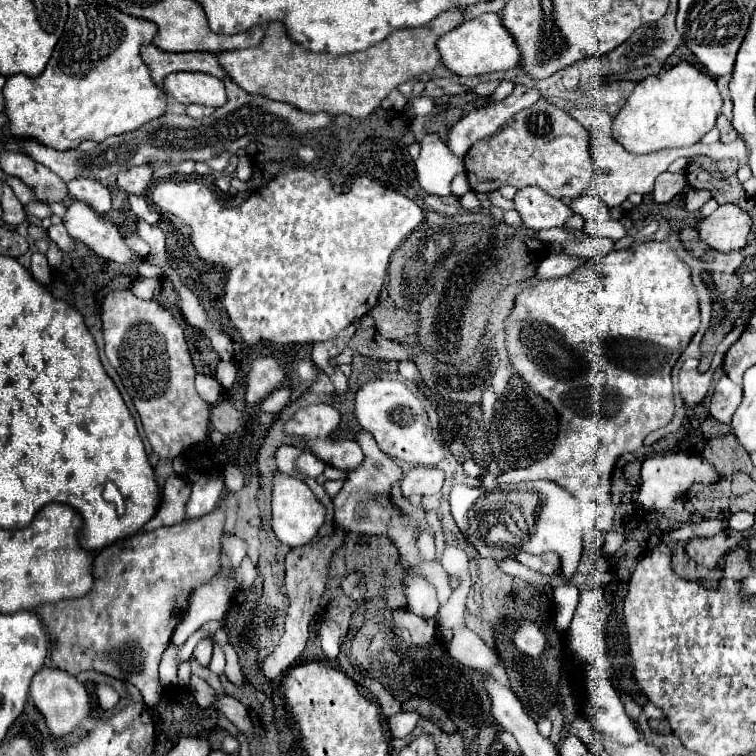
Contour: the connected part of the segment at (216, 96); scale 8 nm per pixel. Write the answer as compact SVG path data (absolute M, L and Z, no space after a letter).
M172 73L164 77L164 91L184 105L196 103L196 105L208 105L208 107L222 107L224 101L228 101L224 81L212 75L204 75L204 73Z

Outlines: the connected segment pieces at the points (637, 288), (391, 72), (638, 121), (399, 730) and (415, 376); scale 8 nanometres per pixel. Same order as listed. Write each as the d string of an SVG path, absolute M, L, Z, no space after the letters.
M646 241L622 251L610 251L606 257L596 259L596 261L588 261L584 265L580 265L572 275L568 277L560 277L560 279L550 279L550 281L540 281L536 285L532 285L530 289L524 289L514 305L512 315L508 317L506 323L506 349L510 353L514 371L520 373L520 377L532 387L534 393L544 395L560 413L560 429L558 433L558 443L550 452L550 455L538 463L530 465L522 469L514 469L507 471L497 477L500 485L517 483L521 481L536 481L536 479L550 479L554 483L558 483L560 487L564 487L566 491L570 491L576 499L578 499L578 507L580 507L580 523L584 523L582 519L589 520L592 523L592 515L582 514L582 505L588 507L596 507L596 509L610 509L612 511L612 501L610 501L610 485L612 485L612 469L616 459L622 453L634 453L642 447L642 441L648 433L668 425L672 421L672 413L674 413L674 403L672 403L672 381L670 381L670 371L672 365L678 361L678 357L682 355L682 351L688 347L690 339L694 337L694 333L698 331L700 325L700 309L698 309L698 295L692 283L692 275L690 275L690 267L676 255L676 251L670 247L670 243L664 241Z
M450 9L440 13L436 19L432 19L424 27L414 27L414 29L400 29L390 33L382 43L368 47L366 51L358 53L348 53L348 55L328 55L328 53L312 53L306 51L302 45L294 43L288 35L282 23L272 21L264 29L264 41L254 47L254 49L234 49L234 51L224 51L220 55L220 65L224 65L224 71L228 73L228 79L232 79L240 89L252 95L262 95L268 99L276 99L282 103L290 103L298 107L300 111L308 113L318 113L324 111L328 115L340 115L346 113L350 117L362 119L374 113L374 109L380 105L384 97L398 85L410 81L416 75L432 71L440 63L440 55L436 51L436 41L440 35L452 31L462 23L462 11Z
M688 61L640 81L612 123L612 137L636 155L698 143L716 123L722 107L718 85Z
M396 713L392 717L388 717L388 727L390 727L390 733L394 737L406 737L414 731L414 727L418 725L420 721L420 715L418 713Z
M400 361L398 363L398 373L408 379L408 381L420 381L420 373L412 361Z

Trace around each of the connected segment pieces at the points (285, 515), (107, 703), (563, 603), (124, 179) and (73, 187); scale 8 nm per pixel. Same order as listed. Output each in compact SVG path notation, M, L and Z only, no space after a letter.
M286 473L274 475L274 493L272 493L272 529L276 537L286 543L288 547L302 547L308 545L318 533L320 527L326 521L326 507L318 501L318 497L312 493L312 489Z
M96 685L96 699L102 709L114 709L114 705L118 703L120 697L110 685Z
M562 583L558 589L554 589L554 603L556 603L556 629L564 633L572 621L574 607L578 605L578 587Z
M140 165L136 169L118 173L118 187L128 195L140 195L146 193L146 187L150 187L150 177L152 177L152 167Z
M74 179L74 181L68 183L68 191L78 201L84 201L84 203L92 205L92 209L98 211L100 215L108 213L108 209L110 209L108 187L104 187L102 183L94 181L94 179Z

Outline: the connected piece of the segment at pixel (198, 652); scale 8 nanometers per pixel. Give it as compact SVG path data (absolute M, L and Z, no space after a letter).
M200 641L194 649L194 659L202 665L202 667L208 667L210 663L210 657L212 657L212 643L210 641Z

